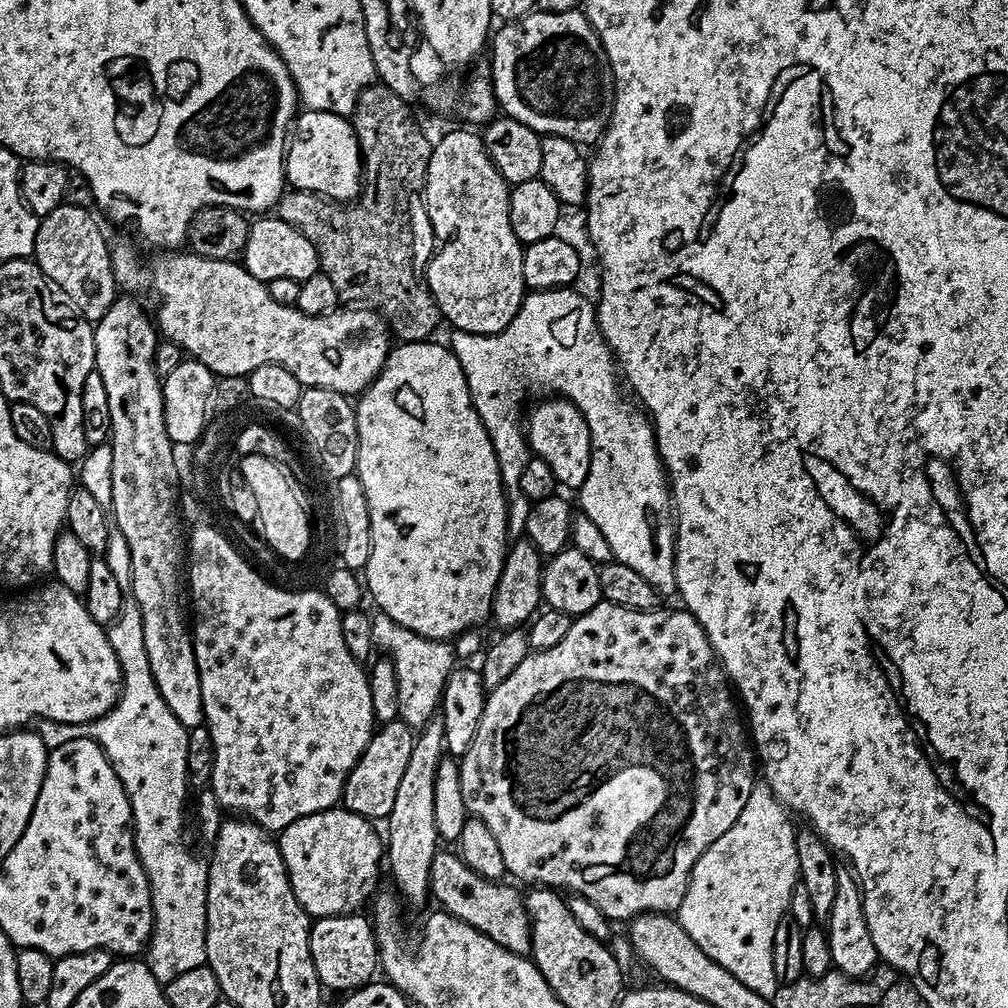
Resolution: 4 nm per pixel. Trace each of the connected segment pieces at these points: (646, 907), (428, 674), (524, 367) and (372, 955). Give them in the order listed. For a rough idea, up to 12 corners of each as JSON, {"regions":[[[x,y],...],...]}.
{"regions":[[[601,599],[487,693],[507,875],[675,913],[758,760],[687,610]],[[372,616],[377,649],[392,648],[399,719],[437,715],[457,663],[453,645]],[[575,287],[532,290],[450,347],[525,535],[524,391],[586,418],[583,515],[614,559],[676,586],[672,493]],[[367,915],[322,916],[308,929],[325,989],[373,983],[380,948]]]}

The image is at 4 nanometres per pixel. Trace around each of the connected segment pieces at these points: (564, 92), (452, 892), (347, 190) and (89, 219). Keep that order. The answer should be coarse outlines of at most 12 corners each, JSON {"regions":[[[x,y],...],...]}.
{"regions":[[[583,11],[495,29],[503,115],[595,145],[616,79]],[[455,851],[430,864],[431,899],[498,946],[532,950],[528,905]],[[301,111],[284,153],[293,189],[360,195],[349,117]],[[67,202],[38,226],[34,259],[86,319],[118,299],[110,240]]]}

